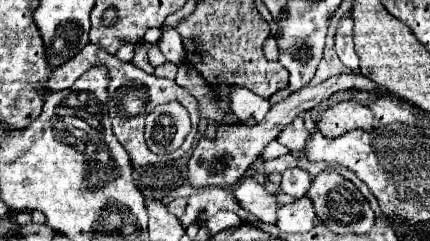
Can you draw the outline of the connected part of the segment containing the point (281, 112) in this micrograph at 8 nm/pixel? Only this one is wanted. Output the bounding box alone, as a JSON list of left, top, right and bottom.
[188,74,382,188]

